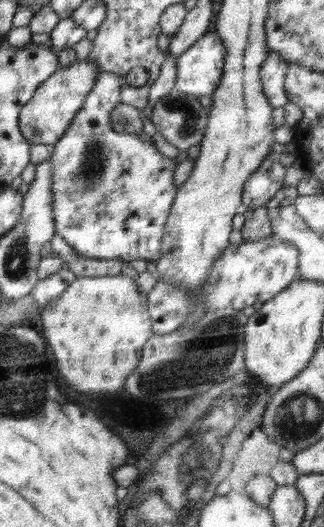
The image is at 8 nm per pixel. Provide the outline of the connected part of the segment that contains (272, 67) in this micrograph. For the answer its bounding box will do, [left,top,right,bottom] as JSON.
[259,51,289,110]

